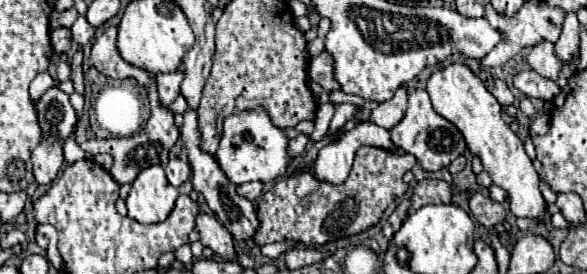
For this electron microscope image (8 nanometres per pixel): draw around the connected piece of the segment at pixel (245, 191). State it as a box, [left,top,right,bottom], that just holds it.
[237,181,263,201]

